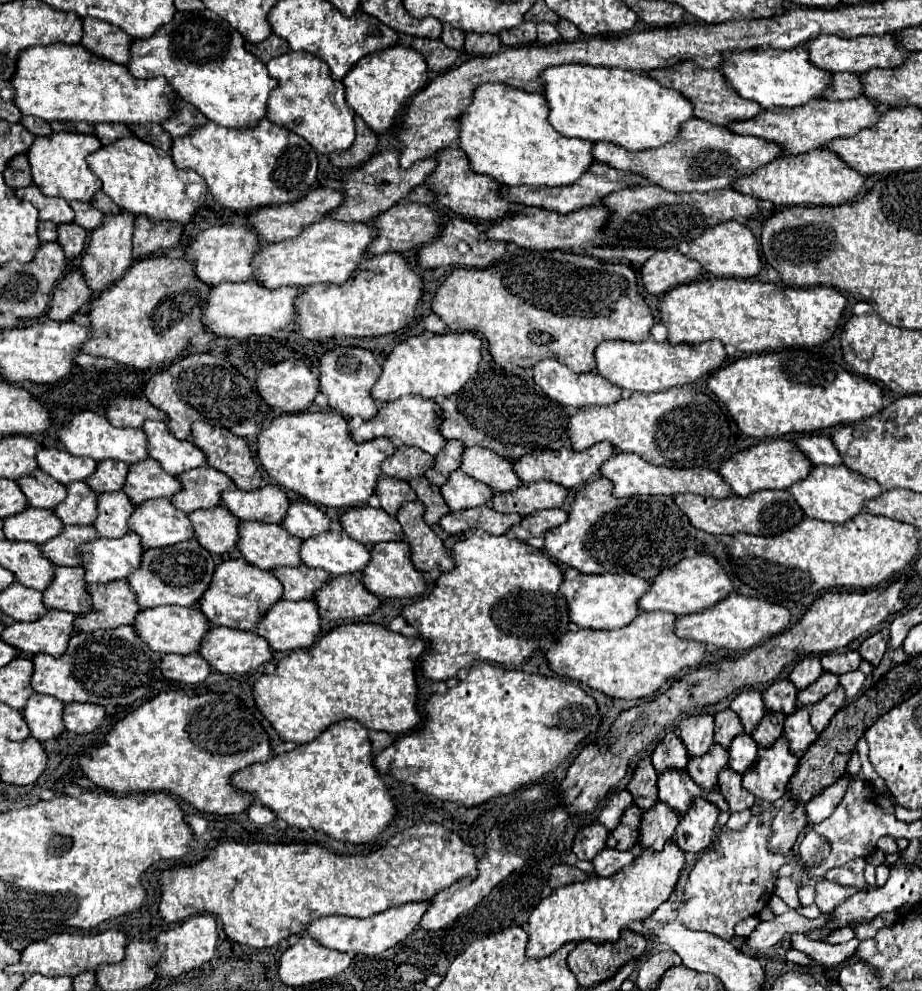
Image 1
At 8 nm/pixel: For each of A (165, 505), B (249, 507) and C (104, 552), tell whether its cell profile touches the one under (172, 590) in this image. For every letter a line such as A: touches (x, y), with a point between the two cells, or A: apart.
A: touches (170, 545)
B: apart
C: touches (138, 567)

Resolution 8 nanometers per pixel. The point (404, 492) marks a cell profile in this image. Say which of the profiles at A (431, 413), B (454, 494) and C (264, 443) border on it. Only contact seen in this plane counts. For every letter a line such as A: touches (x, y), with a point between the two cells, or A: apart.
A: apart
B: apart
C: touches (376, 483)

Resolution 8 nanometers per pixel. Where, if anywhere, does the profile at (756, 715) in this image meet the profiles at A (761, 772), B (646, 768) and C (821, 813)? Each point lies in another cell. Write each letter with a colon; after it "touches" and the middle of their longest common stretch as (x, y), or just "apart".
A: apart
B: apart
C: apart

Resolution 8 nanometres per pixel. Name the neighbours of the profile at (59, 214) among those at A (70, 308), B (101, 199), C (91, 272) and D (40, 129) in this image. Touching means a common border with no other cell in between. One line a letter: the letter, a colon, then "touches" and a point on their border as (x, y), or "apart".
A: apart
B: apart
C: apart
D: apart

